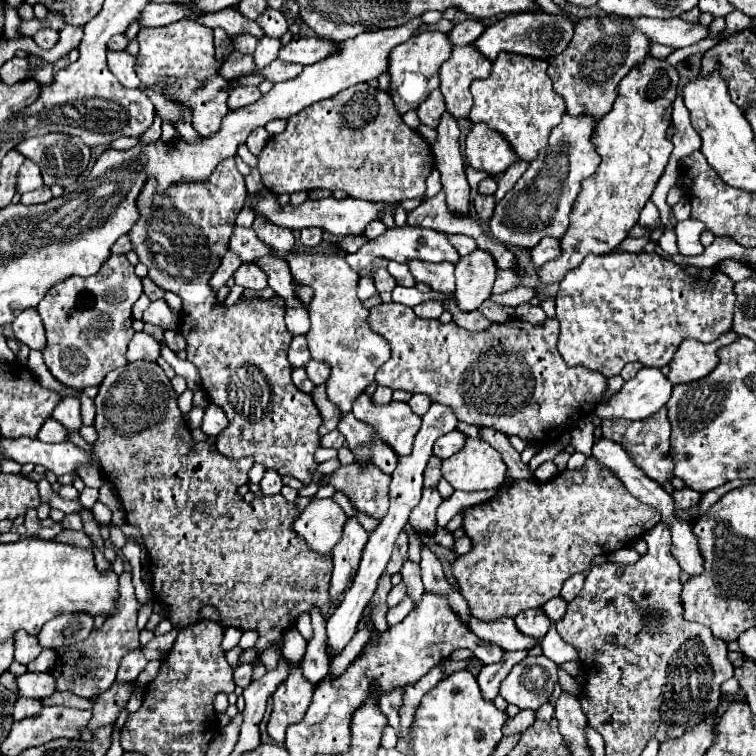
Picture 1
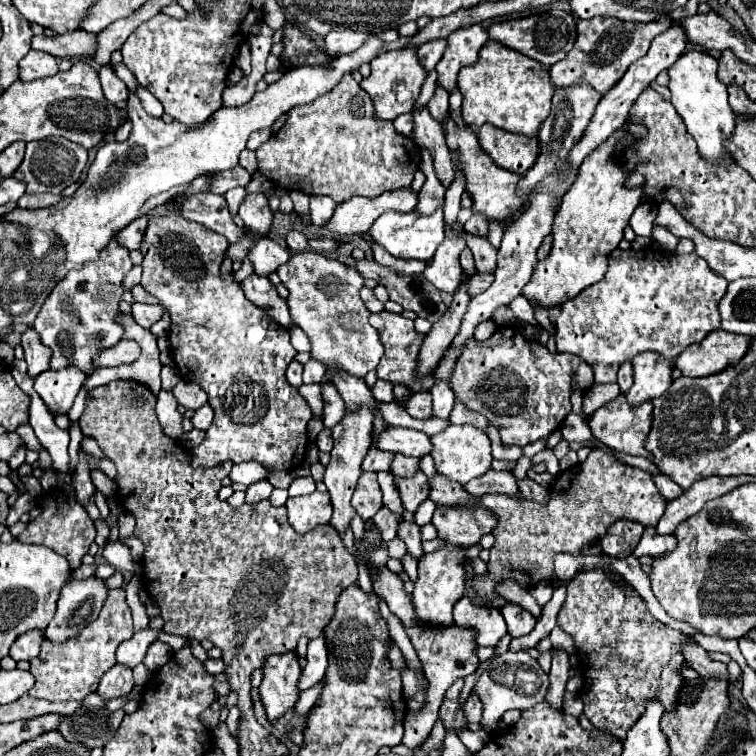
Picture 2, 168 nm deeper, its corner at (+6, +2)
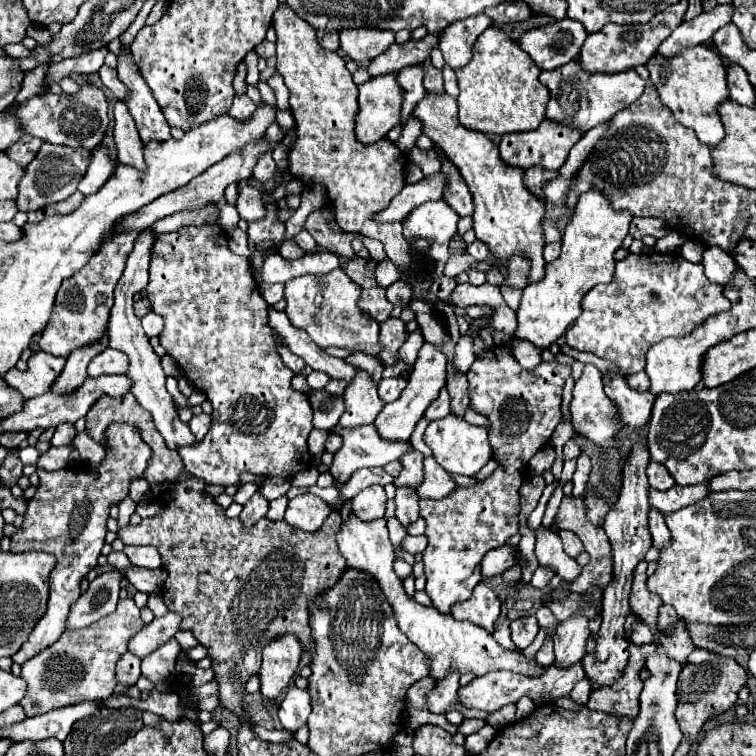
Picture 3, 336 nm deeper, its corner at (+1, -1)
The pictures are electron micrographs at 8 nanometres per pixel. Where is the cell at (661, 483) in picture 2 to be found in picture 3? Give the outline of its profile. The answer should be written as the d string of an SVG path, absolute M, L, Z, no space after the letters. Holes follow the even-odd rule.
M655 461L649 463L649 467L647 467L647 477L649 477L649 485L651 485L653 489L659 489L659 491L667 491L667 489L671 489L671 485L675 485L673 477L669 475L669 471L667 471L663 465L655 463Z

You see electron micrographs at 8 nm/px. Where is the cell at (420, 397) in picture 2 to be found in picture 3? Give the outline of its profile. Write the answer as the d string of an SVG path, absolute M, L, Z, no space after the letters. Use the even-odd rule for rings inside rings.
M443 387L441 393L439 393L439 397L427 407L425 419L427 419L427 421L435 421L435 419L445 417L445 415L449 413L449 403L451 403L451 397L449 397L449 393L447 393L447 387Z

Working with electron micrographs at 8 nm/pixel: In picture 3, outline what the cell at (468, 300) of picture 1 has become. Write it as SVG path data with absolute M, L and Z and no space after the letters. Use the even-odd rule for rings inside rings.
M423 343L419 357L415 361L415 367L409 375L409 383L403 389L401 397L393 403L387 403L373 423L377 433L385 441L409 441L409 437L411 437L417 421L423 417L427 405L439 395L441 387L445 387L445 365L447 365L447 357L443 357L443 353L439 353L439 349L435 349L435 345Z

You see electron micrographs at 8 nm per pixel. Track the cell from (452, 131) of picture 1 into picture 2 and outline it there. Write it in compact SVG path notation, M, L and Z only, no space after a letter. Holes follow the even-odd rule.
M438 86L436 92L434 92L434 96L432 96L432 100L428 102L428 110L430 110L430 114L432 114L440 124L446 122L446 118L448 118L448 92Z

